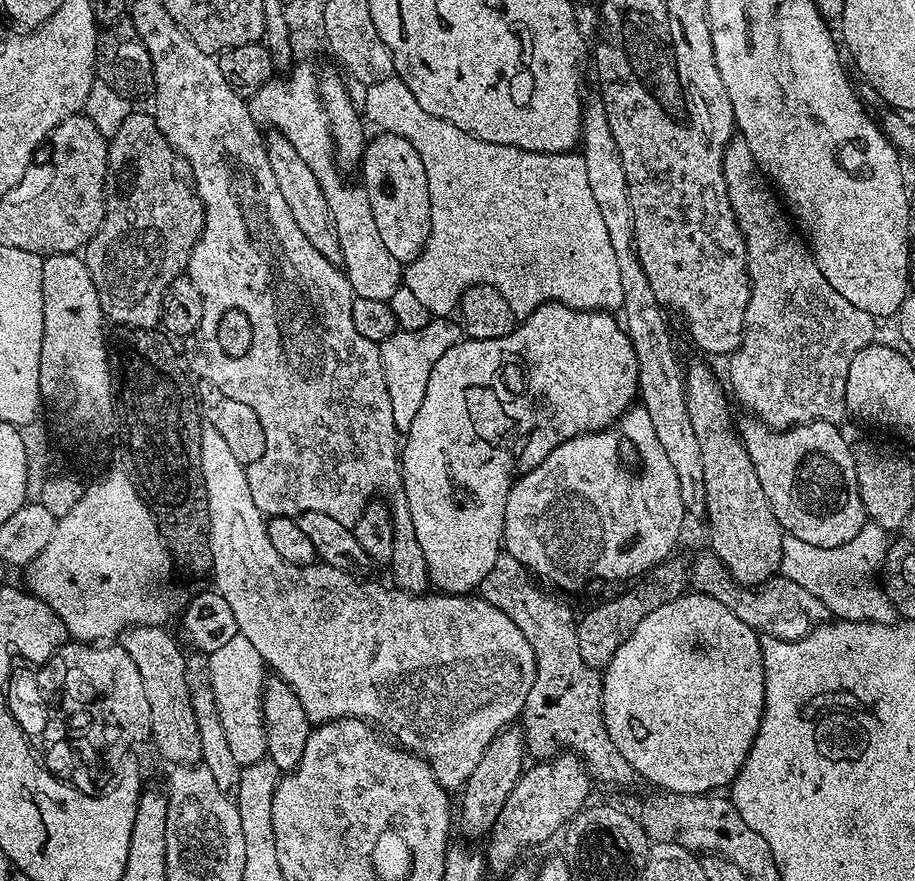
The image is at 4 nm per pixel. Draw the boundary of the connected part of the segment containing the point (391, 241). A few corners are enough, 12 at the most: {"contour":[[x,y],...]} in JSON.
{"contour":[[371,137],[364,188],[386,250],[401,265],[432,233],[418,150]]}

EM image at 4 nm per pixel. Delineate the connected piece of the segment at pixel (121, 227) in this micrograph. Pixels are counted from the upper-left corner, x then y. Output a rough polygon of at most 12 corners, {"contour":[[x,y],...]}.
{"contour":[[151,111],[111,136],[82,259],[111,323],[153,328],[204,207]]}

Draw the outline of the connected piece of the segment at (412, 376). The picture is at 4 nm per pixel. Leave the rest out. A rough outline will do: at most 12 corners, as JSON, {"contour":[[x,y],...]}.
{"contour":[[432,318],[378,345],[397,433],[418,415],[434,362],[462,339]]}

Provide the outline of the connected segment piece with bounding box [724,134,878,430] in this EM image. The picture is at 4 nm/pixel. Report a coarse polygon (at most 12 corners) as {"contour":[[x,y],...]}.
{"contour":[[744,137],[746,242],[731,395],[769,428],[846,416],[877,317],[826,282]]}

